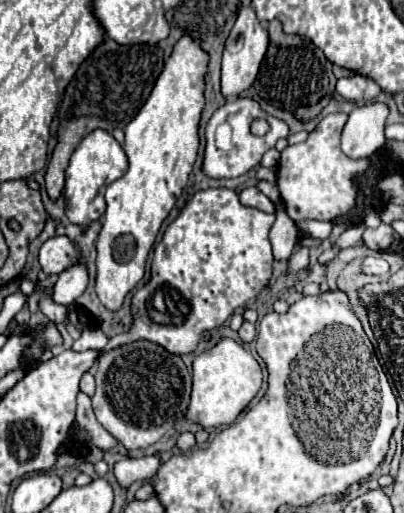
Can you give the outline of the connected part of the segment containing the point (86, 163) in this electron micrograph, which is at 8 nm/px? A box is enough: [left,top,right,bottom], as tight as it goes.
[64,129,128,225]

